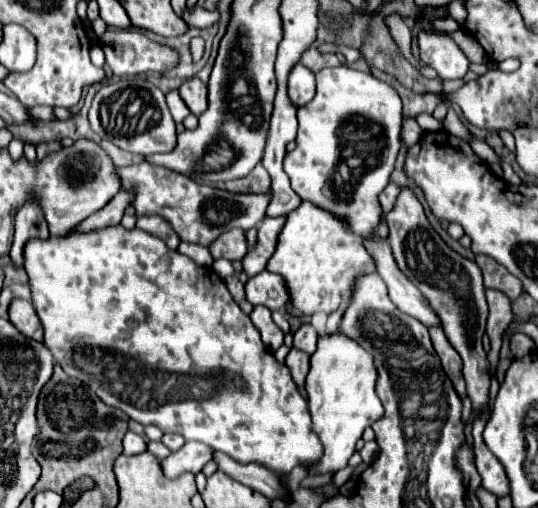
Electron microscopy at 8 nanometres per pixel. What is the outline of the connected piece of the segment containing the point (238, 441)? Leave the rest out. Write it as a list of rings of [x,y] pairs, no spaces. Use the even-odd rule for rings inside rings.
[[[121,224],[107,226],[103,230],[91,230],[91,232],[69,232],[65,236],[49,236],[47,240],[31,238],[25,242],[23,248],[23,268],[29,276],[31,286],[31,302],[37,310],[37,316],[45,330],[45,346],[51,350],[57,364],[69,374],[71,378],[81,380],[85,386],[89,386],[107,406],[123,410],[131,420],[143,424],[143,426],[157,426],[165,434],[175,432],[181,434],[185,440],[197,440],[213,450],[225,452],[233,460],[241,464],[261,464],[269,468],[275,474],[289,476],[295,466],[301,466],[303,470],[309,470],[319,462],[323,456],[323,444],[317,438],[317,434],[311,430],[311,418],[307,410],[307,402],[299,394],[287,366],[275,360],[273,352],[267,350],[261,342],[259,332],[255,330],[251,318],[241,312],[241,308],[231,298],[225,282],[207,266],[197,266],[189,256],[179,254],[177,250],[169,250],[167,244],[139,228],[127,230]]]

